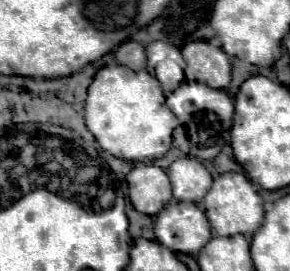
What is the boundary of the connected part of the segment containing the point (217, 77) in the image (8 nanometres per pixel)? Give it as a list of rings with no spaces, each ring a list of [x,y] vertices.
[[[199,40],[183,46],[186,80],[203,82],[211,88],[227,88],[231,82],[229,56],[211,42]]]

